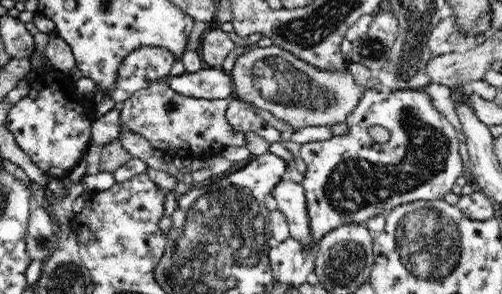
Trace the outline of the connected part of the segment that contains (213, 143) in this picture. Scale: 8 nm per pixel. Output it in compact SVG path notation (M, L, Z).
M166 77L136 91L120 104L121 124L150 141L155 149L179 158L204 158L219 155L227 146L245 146L246 134L236 131L226 119L229 99L201 99L172 90Z

